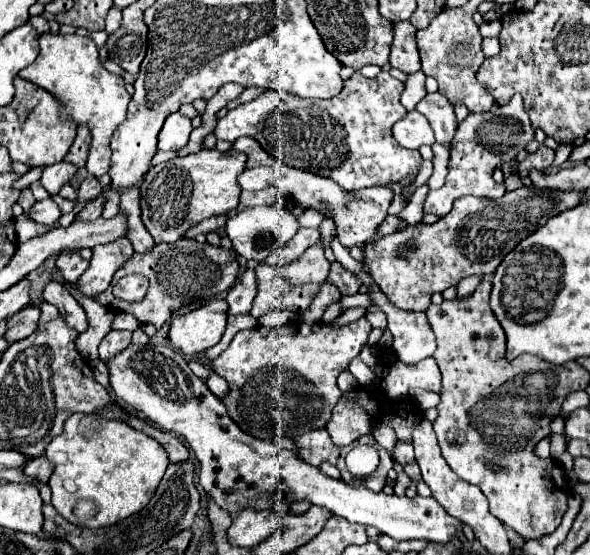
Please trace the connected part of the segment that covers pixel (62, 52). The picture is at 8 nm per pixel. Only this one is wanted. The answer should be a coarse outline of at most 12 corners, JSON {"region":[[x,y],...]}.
{"region":[[39,37],[19,77],[51,91],[63,117],[91,129],[87,171],[109,171],[127,119],[123,77],[91,37]]}

